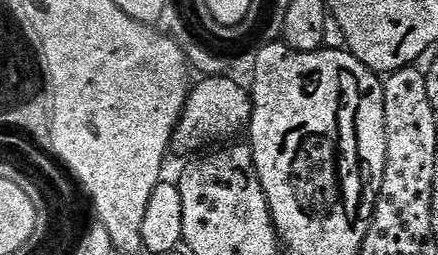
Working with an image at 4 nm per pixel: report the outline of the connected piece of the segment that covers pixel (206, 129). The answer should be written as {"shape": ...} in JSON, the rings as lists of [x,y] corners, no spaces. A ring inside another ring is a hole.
{"shape":[[[225,74],[205,76],[200,83],[187,94],[186,105],[182,112],[182,118],[171,137],[173,150],[182,153],[196,153],[205,150],[220,139],[223,141],[235,138],[241,128],[249,124],[253,109],[251,92],[236,80],[230,79]],[[230,137],[230,138],[228,138]],[[206,146],[206,147],[205,147]],[[203,148],[203,149],[202,149]]]}

